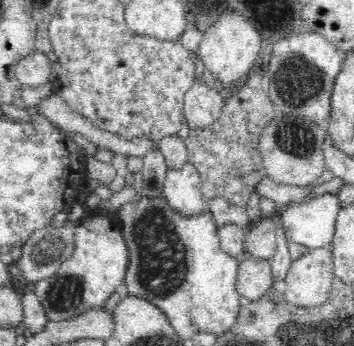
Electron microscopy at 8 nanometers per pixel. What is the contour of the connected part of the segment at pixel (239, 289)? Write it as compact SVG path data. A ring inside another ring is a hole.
M247 255L243 262L238 262L236 269L234 289L242 298L253 302L273 290L269 261L257 260Z

